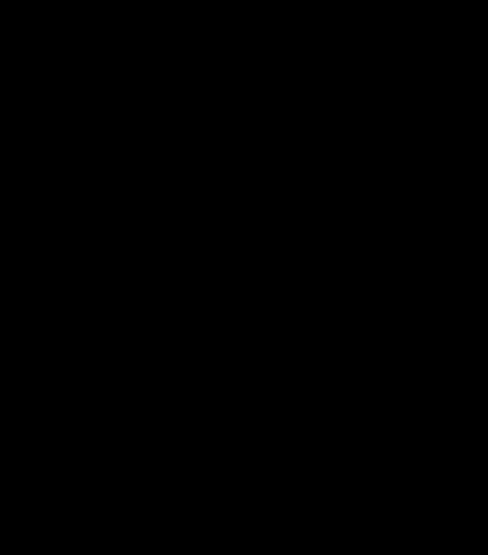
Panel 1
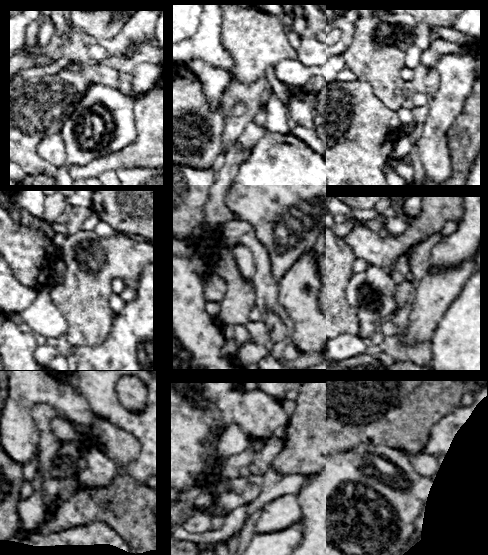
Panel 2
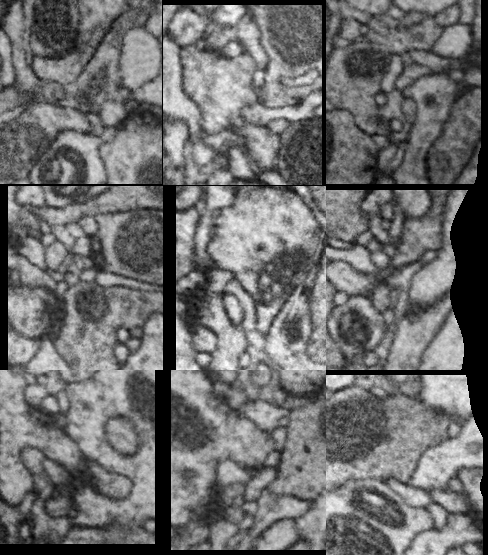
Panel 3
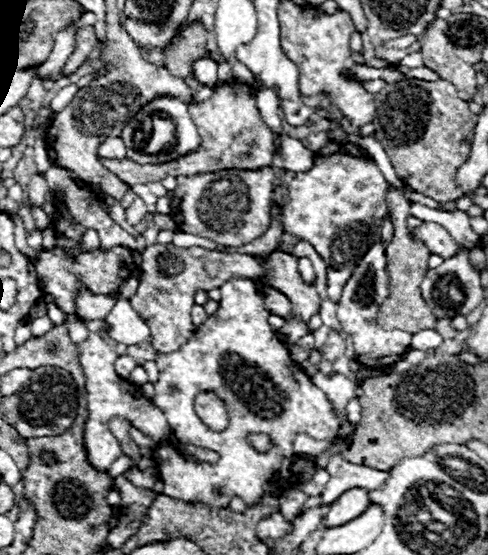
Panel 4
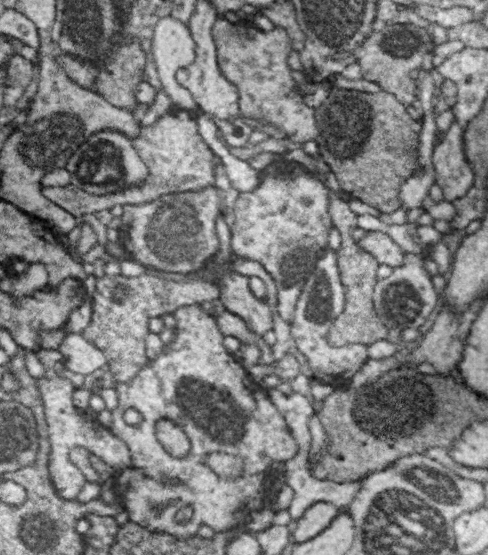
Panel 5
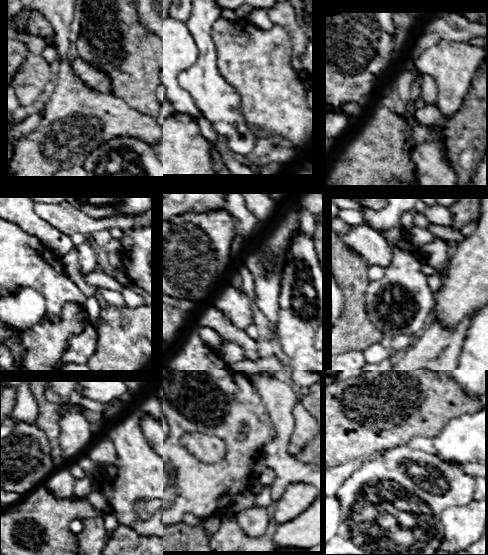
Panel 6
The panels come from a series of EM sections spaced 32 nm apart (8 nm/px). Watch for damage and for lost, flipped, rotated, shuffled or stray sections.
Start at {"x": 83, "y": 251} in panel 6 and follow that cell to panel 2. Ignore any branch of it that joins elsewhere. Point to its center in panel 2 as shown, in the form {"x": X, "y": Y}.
{"x": 54, "y": 206}

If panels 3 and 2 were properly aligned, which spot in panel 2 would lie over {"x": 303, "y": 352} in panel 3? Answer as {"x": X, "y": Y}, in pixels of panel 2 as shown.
{"x": 313, "y": 307}

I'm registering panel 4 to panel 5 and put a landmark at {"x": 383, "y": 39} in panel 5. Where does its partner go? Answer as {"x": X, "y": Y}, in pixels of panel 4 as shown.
{"x": 447, "y": 28}

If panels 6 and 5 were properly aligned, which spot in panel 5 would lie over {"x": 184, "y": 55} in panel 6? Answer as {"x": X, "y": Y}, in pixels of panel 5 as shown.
{"x": 183, "y": 54}

